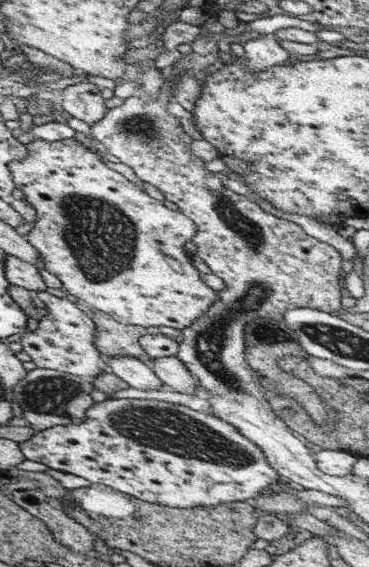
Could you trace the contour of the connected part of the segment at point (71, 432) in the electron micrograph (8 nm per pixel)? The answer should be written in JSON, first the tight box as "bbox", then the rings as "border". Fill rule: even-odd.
{"bbox":[18,398,278,508],"border":[[[111,398],[102,402],[95,402],[89,409],[86,409],[83,423],[77,426],[72,424],[55,426],[35,432],[31,436],[31,439],[19,442],[18,448],[27,461],[37,461],[37,463],[42,463],[51,469],[87,479],[90,483],[107,485],[107,487],[111,487],[111,489],[115,489],[115,491],[128,493],[137,501],[142,499],[143,501],[147,501],[147,503],[161,504],[162,506],[169,506],[171,508],[204,508],[205,506],[214,506],[220,503],[247,501],[250,498],[255,498],[258,494],[273,486],[278,477],[276,471],[269,468],[266,461],[264,461],[264,456],[260,452],[260,449],[254,443],[251,443],[248,439],[245,439],[239,434],[233,426],[217,418],[213,418],[211,415],[198,413],[198,411],[191,410],[185,406],[152,399]]]}

